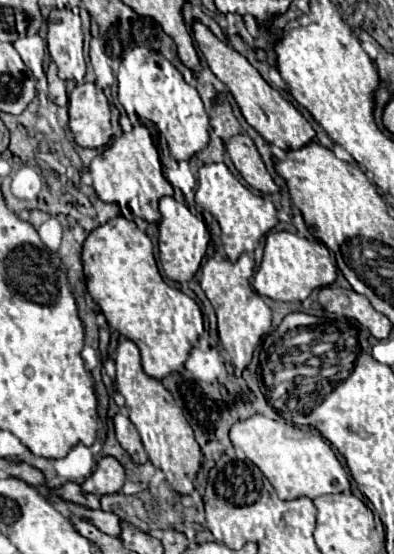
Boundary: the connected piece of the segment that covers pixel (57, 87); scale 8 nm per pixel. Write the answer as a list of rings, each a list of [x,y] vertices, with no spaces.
[[[50,57],[50,63],[48,64],[48,70],[46,70],[46,76],[48,76],[48,92],[50,92],[50,100],[58,106],[66,106],[68,104],[68,94],[66,90],[66,82],[68,80],[60,80],[58,78],[58,66]]]

